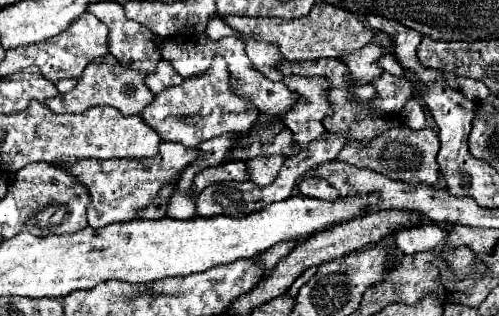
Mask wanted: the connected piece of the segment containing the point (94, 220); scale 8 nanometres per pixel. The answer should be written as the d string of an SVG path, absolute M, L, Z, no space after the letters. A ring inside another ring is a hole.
M160 143L160 151L154 159L78 159L74 163L64 163L64 169L82 181L90 191L88 225L94 229L106 227L110 223L126 223L136 219L136 213L166 187L166 183L178 183L180 175L200 157L198 149L182 147L180 143Z

